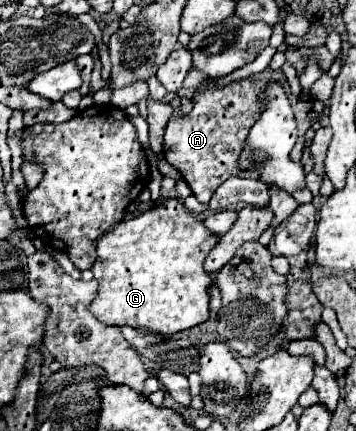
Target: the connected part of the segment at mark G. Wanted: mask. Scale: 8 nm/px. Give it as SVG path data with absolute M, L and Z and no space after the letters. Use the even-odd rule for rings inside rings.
M176 197L166 199L164 205L152 207L130 221L118 223L118 227L98 239L98 257L92 265L94 279L98 279L98 295L94 297L94 303L90 303L90 311L106 325L130 325L134 329L146 329L158 335L174 335L206 321L210 317L208 287L212 285L212 279L204 271L202 263L216 241L218 237L206 231L202 221L192 217Z

